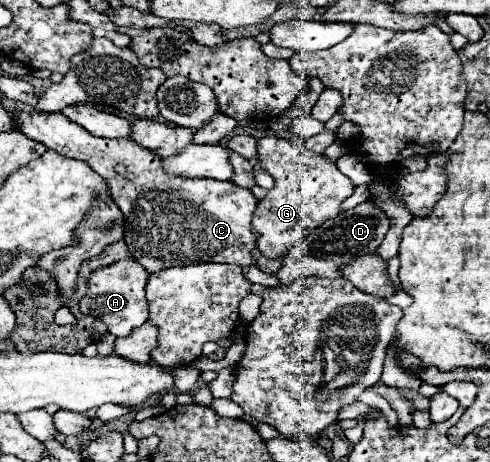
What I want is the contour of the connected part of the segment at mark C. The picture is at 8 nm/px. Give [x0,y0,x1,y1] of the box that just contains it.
[16,111,260,273]

